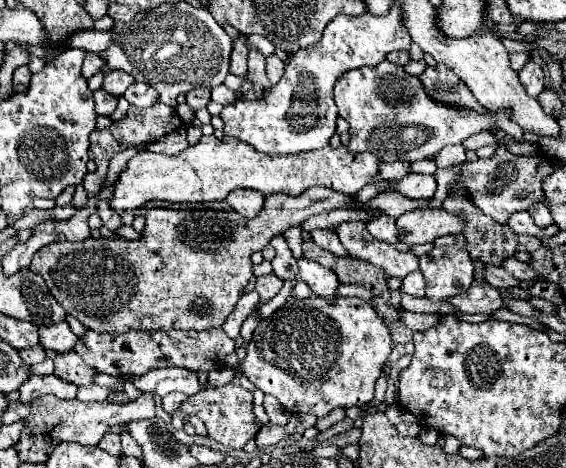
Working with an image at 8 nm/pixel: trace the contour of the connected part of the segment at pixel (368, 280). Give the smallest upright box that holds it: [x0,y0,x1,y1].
[302,241,400,321]

